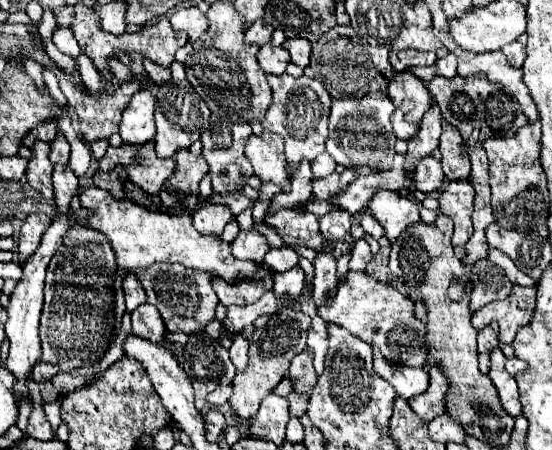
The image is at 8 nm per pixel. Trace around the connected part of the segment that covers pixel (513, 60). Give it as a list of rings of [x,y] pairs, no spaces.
[[[514,41],[514,43],[504,45],[504,47],[502,47],[502,53],[506,55],[506,59],[508,59],[508,63],[510,63],[512,67],[520,67],[522,61],[526,59],[526,51],[524,51],[524,45],[522,45],[520,41]]]

